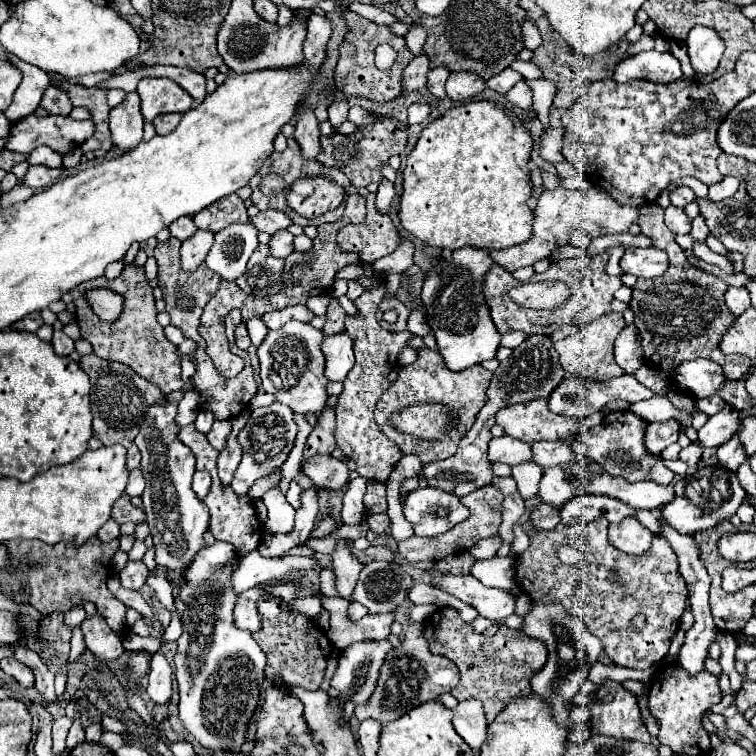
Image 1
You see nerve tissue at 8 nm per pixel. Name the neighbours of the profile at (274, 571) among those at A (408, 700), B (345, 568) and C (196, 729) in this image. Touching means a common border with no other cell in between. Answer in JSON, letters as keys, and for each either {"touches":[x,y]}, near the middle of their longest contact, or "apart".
{"A":"apart","B":"apart","C":{"touches":[229,583]}}

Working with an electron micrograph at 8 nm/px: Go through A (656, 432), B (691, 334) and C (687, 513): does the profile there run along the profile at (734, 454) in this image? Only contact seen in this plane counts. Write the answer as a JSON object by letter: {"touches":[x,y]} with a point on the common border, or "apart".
{"A":"apart","B":"apart","C":{"touches":[726,468]}}

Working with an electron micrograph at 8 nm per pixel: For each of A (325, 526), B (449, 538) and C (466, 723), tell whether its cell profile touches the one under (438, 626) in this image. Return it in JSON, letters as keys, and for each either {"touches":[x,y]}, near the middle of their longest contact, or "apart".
{"A":"apart","B":"apart","C":{"touches":[482,706]}}

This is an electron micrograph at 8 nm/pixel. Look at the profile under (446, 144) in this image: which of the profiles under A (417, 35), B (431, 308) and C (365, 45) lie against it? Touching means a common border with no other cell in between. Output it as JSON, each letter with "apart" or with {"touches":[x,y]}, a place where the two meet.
{"A":"apart","B":{"touches":[473,247]},"C":"apart"}

